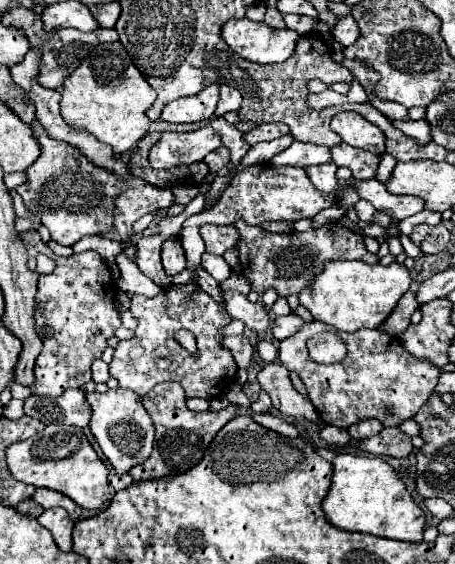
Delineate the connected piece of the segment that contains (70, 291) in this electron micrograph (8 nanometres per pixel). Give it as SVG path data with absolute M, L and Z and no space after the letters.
M27 230L21 232L21 242L27 248L29 254L29 266L31 270L35 270L35 256L37 254L47 254L55 260L57 268L47 274L47 276L39 276L39 284L37 284L37 296L35 296L35 332L39 334L39 338L43 340L43 350L37 356L35 362L35 382L29 386L33 394L47 394L47 396L61 396L67 388L81 388L83 384L87 384L91 380L91 364L93 360L101 358L103 350L107 348L107 340L115 334L115 330L121 326L121 316L115 310L115 284L111 278L111 270L105 264L105 260L89 250L83 254L71 254L71 256L55 256L47 244L41 240L39 232L35 230Z

